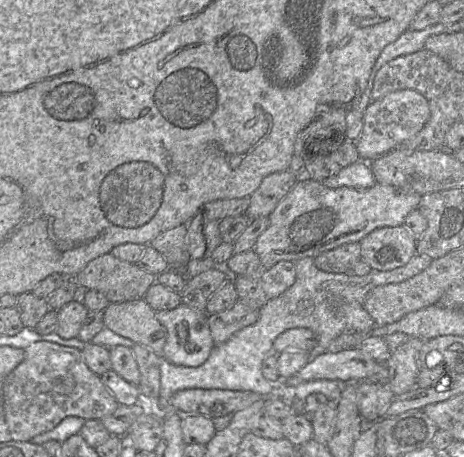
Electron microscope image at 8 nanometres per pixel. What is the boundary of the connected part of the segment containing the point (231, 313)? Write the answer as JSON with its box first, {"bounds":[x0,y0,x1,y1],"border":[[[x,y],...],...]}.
{"bounds":[208,301,259,346],"border":[[[237,301],[230,308],[208,315],[208,326],[215,346],[229,340],[241,329],[254,324],[259,317],[259,308],[251,308]]]}

